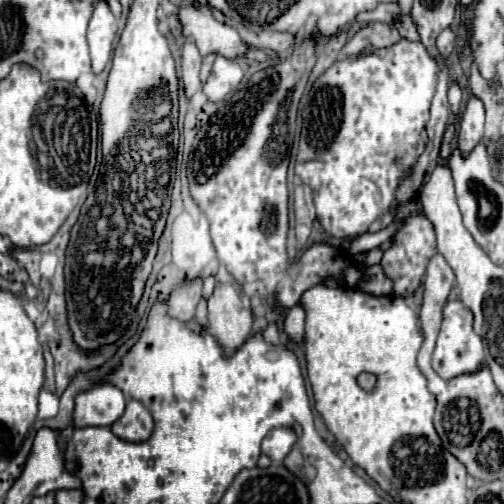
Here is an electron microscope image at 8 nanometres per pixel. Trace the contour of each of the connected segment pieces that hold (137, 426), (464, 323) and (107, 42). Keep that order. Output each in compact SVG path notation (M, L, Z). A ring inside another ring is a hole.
M130 400L126 404L126 410L122 414L120 420L116 420L112 424L112 432L128 442L142 442L148 440L148 436L152 434L154 428L154 420L152 414L148 412L148 408L138 402L138 400Z
M448 300L442 312L442 328L432 354L434 372L444 378L456 378L462 374L474 374L484 366L484 346L480 336L472 330L472 312L460 300Z
M106 2L98 4L94 8L94 14L88 24L88 46L90 46L90 58L92 58L92 72L100 74L114 50L114 38L118 32L116 18L112 16Z

